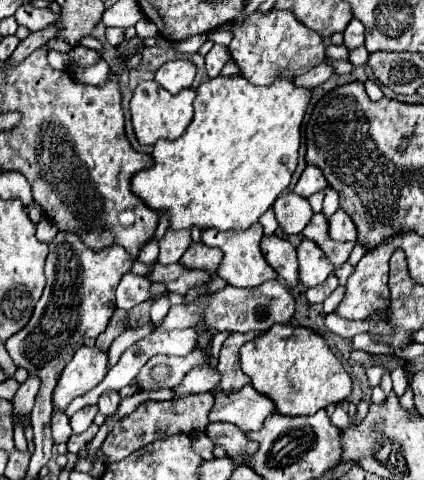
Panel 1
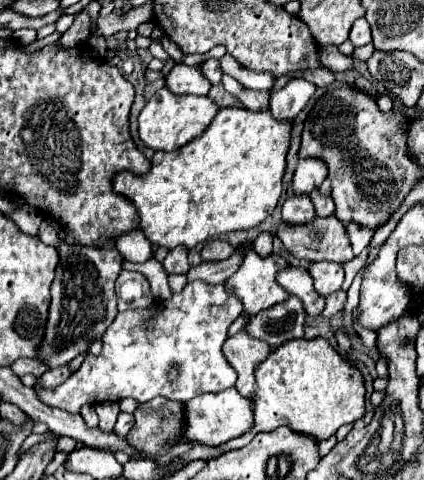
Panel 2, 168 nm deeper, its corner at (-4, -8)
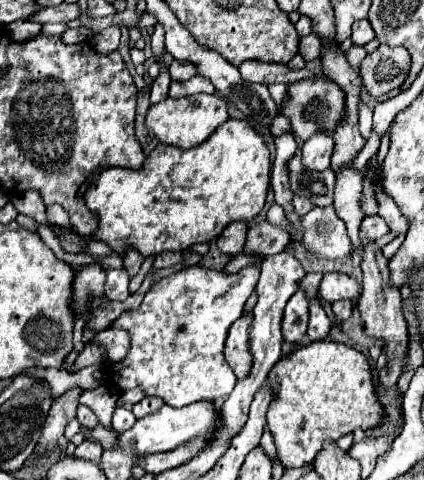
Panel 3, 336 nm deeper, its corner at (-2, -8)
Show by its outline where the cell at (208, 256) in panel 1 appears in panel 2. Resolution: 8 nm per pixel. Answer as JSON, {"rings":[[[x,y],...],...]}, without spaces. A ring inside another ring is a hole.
{"rings":[[[212,240],[212,242],[208,242],[208,244],[202,248],[200,256],[202,256],[202,262],[226,260],[226,258],[230,258],[232,250],[234,250],[234,248],[232,248],[228,242],[224,242],[224,240]]]}

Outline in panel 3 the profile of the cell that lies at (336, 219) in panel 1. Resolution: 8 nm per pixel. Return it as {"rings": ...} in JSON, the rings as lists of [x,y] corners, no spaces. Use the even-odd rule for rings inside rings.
{"rings":[[[378,214],[364,218],[364,236],[368,236],[370,240],[378,240],[380,236],[384,236],[388,232],[390,232],[390,226]]]}

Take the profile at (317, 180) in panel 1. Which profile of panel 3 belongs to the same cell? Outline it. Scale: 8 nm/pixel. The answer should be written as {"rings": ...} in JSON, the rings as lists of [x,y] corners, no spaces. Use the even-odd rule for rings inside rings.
{"rings":[[[316,132],[302,144],[302,160],[308,170],[322,172],[332,156],[332,138],[326,132]]]}

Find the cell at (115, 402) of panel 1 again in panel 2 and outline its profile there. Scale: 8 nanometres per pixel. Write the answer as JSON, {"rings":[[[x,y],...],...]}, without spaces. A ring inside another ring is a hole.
{"rings":[[[120,412],[120,414],[118,414],[118,420],[116,420],[116,426],[114,426],[114,434],[116,434],[116,436],[120,436],[120,438],[124,438],[124,436],[126,436],[126,432],[132,428],[132,424],[134,424],[132,414]]]}

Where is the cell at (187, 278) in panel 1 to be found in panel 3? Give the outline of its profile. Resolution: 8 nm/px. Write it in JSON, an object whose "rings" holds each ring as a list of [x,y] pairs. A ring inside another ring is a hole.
{"rings":[[[264,220],[264,222],[260,222],[248,230],[244,254],[252,254],[252,252],[258,252],[262,256],[278,254],[278,252],[286,250],[288,242],[290,242],[290,236],[284,228],[272,226]]]}

